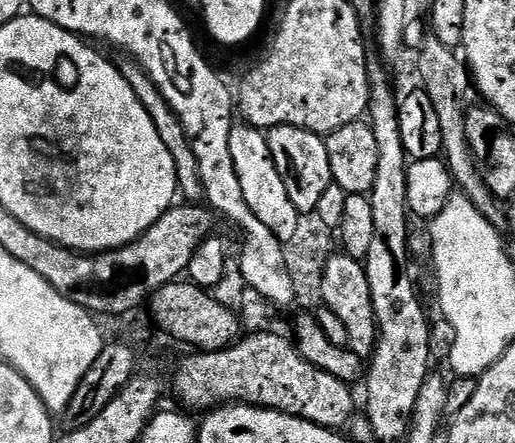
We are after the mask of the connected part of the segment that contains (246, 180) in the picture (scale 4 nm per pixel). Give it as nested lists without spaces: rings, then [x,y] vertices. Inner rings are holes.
[[[231,126],[228,149],[232,151],[232,165],[236,169],[240,189],[244,189],[244,201],[248,201],[248,209],[252,209],[252,213],[256,213],[256,217],[260,217],[260,221],[272,229],[277,239],[290,239],[296,231],[300,212],[292,205],[292,201],[288,201],[288,189],[284,189],[284,181],[280,181],[266,135],[259,128],[241,126]]]

